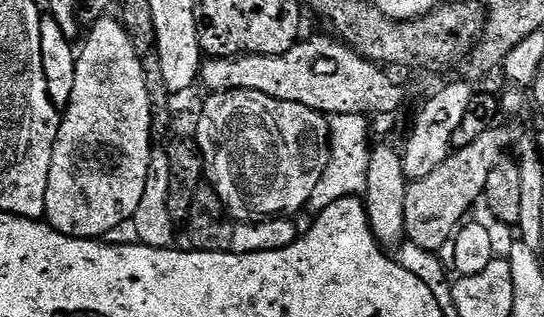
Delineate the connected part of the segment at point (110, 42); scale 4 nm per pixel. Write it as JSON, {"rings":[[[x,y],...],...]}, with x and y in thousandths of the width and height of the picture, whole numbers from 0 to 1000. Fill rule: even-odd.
{"rings":[[[188,54],[169,69],[164,91],[167,101],[151,126],[153,161],[143,164],[138,189],[138,252],[134,256],[134,293],[131,315],[123,322],[119,347],[114,353],[108,382],[108,416],[105,420],[105,445],[97,457],[97,521],[90,533],[90,596],[83,609],[83,681],[85,700],[92,703],[99,729],[108,729],[114,741],[132,741],[136,754],[182,754],[193,748],[208,722],[215,722],[215,710],[222,710],[222,697],[232,691],[246,691],[252,672],[252,647],[259,647],[259,609],[267,609],[267,558],[274,546],[274,508],[281,473],[281,416],[278,410],[278,322],[274,319],[274,281],[267,281],[267,230],[259,218],[259,192],[252,180],[252,155],[244,155],[244,129],[237,129],[237,104],[226,88],[217,57]],[[233,325],[248,338],[233,344]]]}

